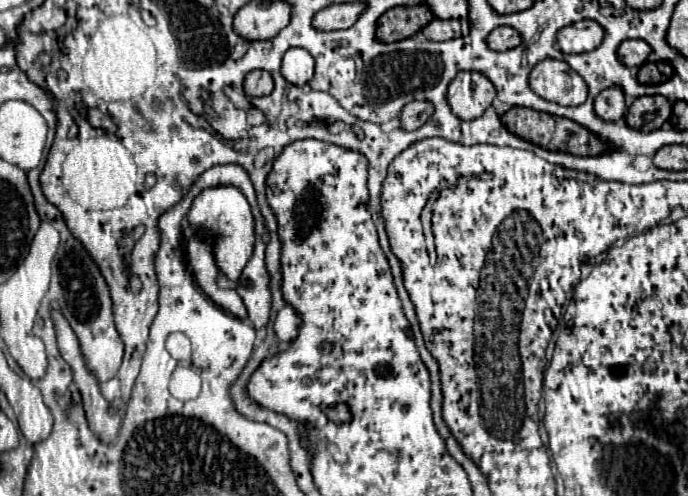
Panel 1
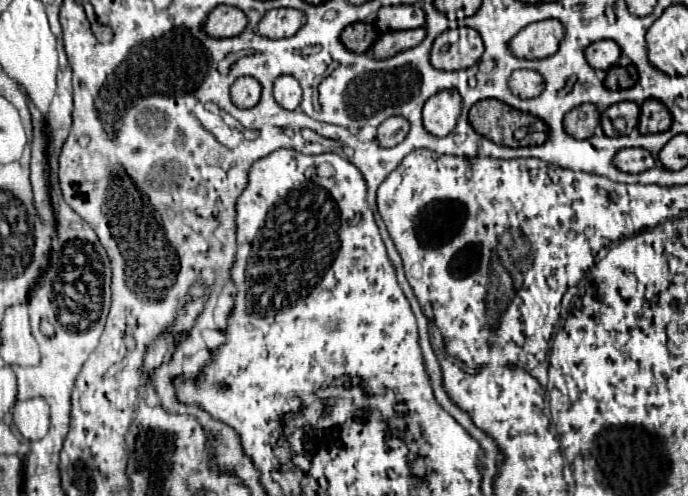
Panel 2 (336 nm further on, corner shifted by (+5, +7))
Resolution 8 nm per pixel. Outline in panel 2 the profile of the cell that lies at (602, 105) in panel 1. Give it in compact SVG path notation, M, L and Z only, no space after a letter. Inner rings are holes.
M592 103L578 105L564 117L566 131L576 139L592 137L598 125L600 125L600 113L598 113L596 105L592 105Z

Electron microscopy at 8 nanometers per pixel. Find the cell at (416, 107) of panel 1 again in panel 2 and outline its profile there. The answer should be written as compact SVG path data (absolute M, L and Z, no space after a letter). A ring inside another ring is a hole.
M392 115L378 127L376 139L382 147L394 147L400 141L404 141L408 131L410 131L410 123L406 123L406 119L402 119L400 115Z

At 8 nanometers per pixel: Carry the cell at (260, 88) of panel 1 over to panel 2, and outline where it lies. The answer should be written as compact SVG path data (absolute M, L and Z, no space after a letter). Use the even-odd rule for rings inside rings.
M240 77L230 87L232 103L242 109L254 107L260 101L260 93L262 93L262 85L254 77Z

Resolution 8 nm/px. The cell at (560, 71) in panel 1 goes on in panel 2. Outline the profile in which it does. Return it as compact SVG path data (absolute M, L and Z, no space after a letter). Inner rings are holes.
M518 69L510 77L510 89L520 99L532 99L538 97L544 91L544 79L538 71L532 69Z

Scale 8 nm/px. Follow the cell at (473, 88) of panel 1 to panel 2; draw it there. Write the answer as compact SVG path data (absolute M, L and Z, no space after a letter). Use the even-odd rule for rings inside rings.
M454 89L438 91L424 105L424 127L436 137L444 137L454 131L456 121L460 117L462 97Z

